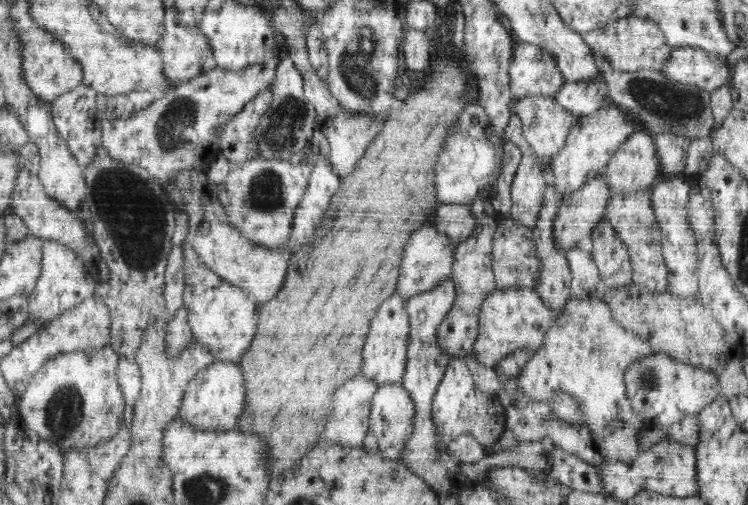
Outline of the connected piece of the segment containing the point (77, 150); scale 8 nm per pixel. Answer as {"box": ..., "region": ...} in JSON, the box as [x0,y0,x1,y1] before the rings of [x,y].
{"box":[51,84,102,167],"region":[[[82,84],[51,102],[51,112],[56,131],[64,139],[70,152],[82,167],[94,160],[93,156],[96,149],[102,144],[102,134],[99,132],[99,121],[97,120],[97,100],[97,92]]]}

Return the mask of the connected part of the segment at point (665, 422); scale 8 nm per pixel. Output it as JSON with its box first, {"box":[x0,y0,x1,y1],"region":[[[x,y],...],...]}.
{"box":[624,353,721,428],"region":[[[654,353],[642,360],[632,361],[624,373],[625,391],[630,406],[648,425],[664,428],[703,410],[721,394],[716,374],[703,366],[676,361],[666,353]]]}

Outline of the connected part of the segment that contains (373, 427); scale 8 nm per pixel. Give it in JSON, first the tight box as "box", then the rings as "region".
{"box":[369,383,415,460],"region":[[[395,383],[378,386],[372,399],[369,431],[376,437],[378,450],[385,459],[401,460],[399,454],[412,434],[414,415],[415,406],[402,384]]]}

